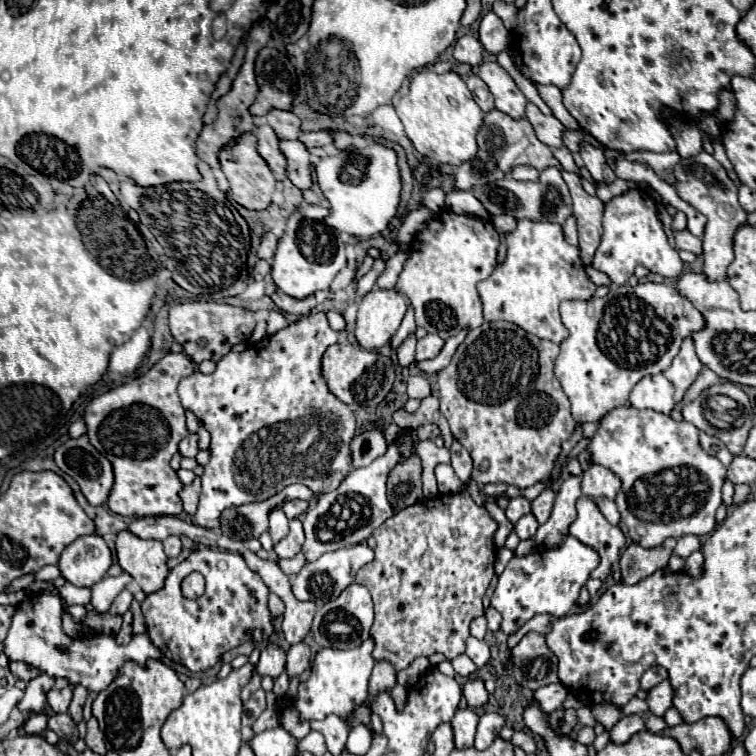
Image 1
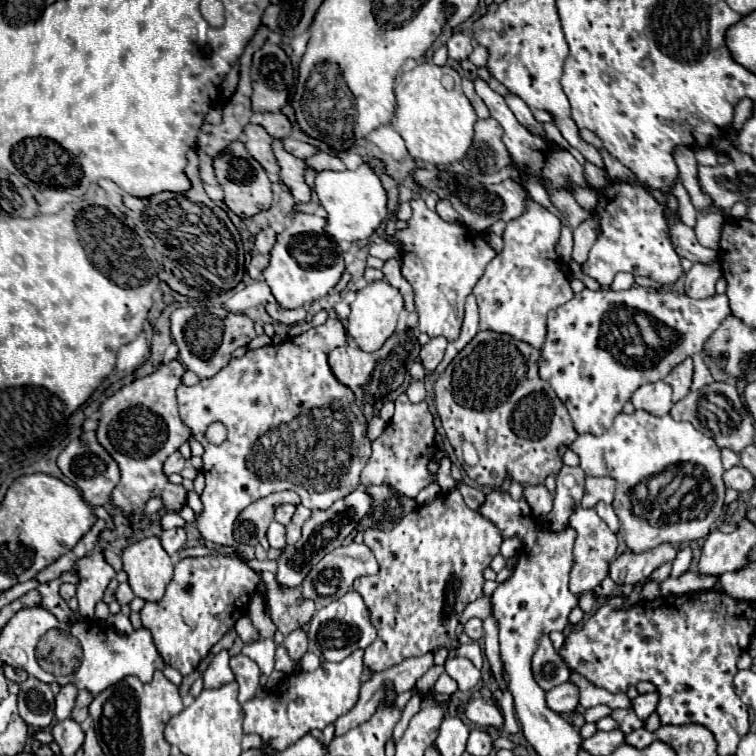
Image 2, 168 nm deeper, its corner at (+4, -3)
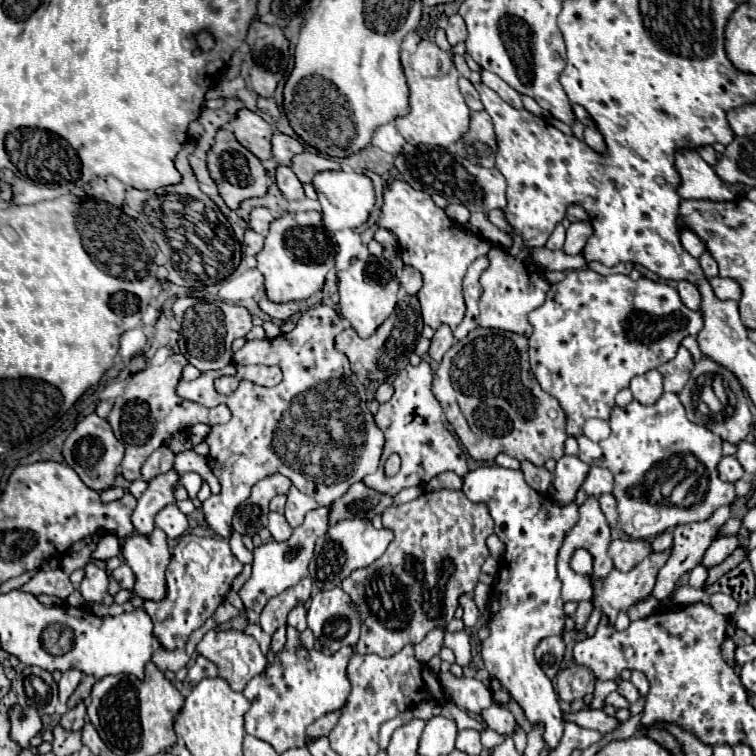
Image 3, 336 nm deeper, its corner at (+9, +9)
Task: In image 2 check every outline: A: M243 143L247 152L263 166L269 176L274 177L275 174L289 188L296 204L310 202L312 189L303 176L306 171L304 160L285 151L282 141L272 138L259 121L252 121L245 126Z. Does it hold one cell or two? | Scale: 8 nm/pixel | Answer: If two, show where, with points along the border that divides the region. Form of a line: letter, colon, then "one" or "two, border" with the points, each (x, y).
A: two, border (274, 139), (271, 142), (271, 147), (279, 169), (278, 176)

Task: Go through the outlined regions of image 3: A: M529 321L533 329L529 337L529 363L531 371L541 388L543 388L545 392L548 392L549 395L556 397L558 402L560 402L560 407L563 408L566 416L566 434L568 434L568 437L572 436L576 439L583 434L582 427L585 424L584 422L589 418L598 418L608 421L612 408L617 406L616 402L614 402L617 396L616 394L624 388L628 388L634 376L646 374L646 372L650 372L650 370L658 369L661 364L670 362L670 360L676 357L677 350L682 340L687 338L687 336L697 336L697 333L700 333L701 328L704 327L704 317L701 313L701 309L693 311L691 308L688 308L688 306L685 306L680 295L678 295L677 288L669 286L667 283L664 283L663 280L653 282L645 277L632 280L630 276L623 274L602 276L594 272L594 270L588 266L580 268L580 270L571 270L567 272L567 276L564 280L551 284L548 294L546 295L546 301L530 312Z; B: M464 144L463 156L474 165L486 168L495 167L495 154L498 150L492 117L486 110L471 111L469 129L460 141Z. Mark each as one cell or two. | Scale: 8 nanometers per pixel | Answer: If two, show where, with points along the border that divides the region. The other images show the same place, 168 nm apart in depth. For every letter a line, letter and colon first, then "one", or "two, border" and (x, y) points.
A: one
B: one

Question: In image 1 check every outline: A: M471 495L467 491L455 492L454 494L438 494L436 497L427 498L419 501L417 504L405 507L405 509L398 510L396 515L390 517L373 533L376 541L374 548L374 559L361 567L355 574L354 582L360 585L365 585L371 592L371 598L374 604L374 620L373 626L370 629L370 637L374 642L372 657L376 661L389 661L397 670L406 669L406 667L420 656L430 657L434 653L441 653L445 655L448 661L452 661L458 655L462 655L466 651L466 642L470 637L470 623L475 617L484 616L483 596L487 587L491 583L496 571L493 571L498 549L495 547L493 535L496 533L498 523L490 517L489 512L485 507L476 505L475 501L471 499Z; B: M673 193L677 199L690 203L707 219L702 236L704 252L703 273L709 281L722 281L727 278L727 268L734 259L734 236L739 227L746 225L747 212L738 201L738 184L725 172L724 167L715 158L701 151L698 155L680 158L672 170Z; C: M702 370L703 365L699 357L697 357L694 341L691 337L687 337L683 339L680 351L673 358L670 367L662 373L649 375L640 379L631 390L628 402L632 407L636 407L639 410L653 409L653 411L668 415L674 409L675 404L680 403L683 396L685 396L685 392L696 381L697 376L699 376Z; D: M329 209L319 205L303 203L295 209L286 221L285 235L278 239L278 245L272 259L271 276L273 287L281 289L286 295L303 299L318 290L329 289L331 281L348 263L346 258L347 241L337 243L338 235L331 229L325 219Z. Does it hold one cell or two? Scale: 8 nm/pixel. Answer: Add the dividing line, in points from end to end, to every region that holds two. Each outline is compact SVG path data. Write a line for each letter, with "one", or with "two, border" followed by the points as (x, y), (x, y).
A: one
B: one
C: two, border (662, 373), (673, 386), (672, 398), (675, 403)
D: one

